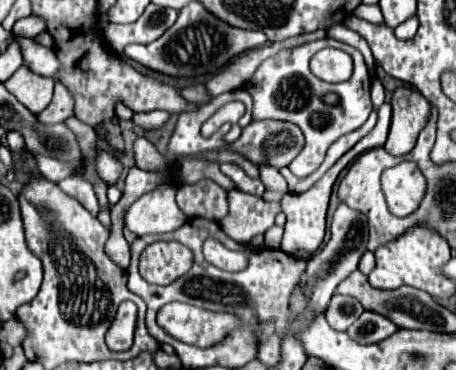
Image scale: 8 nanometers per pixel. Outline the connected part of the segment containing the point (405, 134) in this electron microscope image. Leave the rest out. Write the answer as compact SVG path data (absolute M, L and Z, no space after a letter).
M398 87L392 93L392 125L384 149L390 155L406 155L412 151L418 133L426 127L432 105L412 87Z

